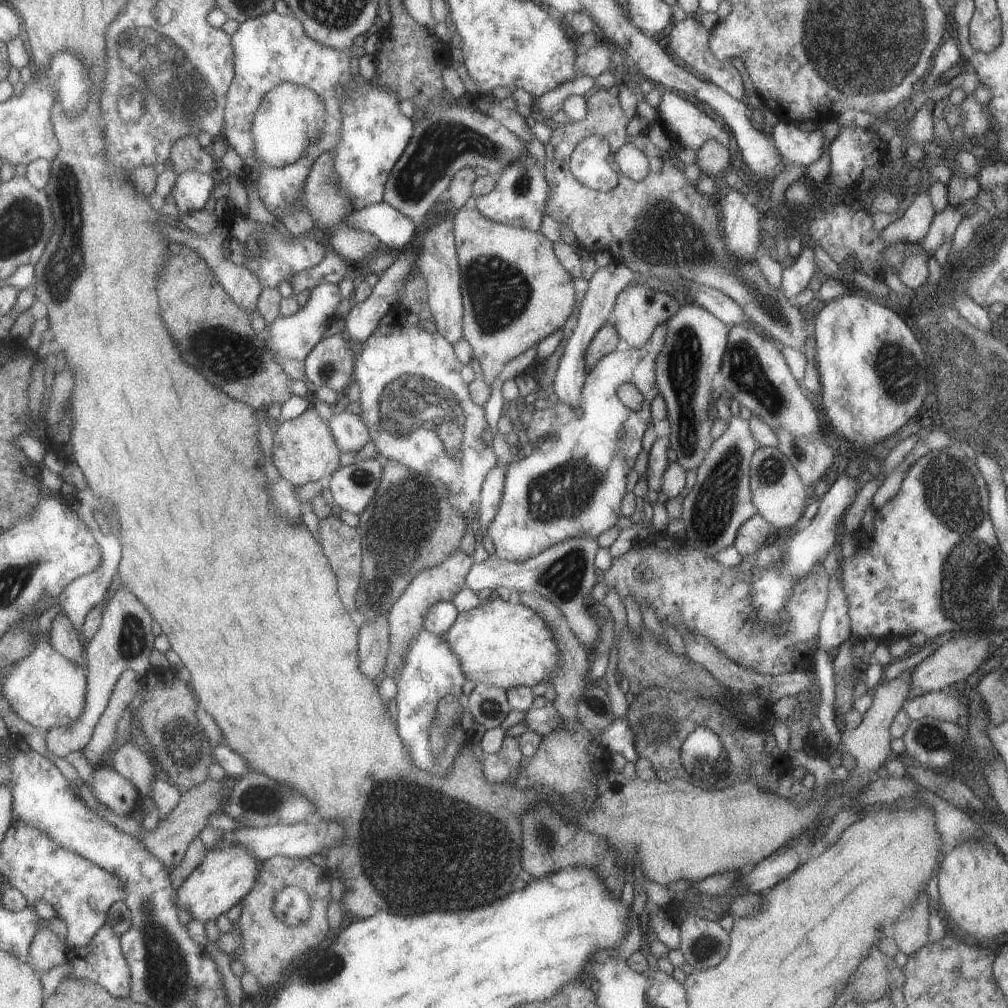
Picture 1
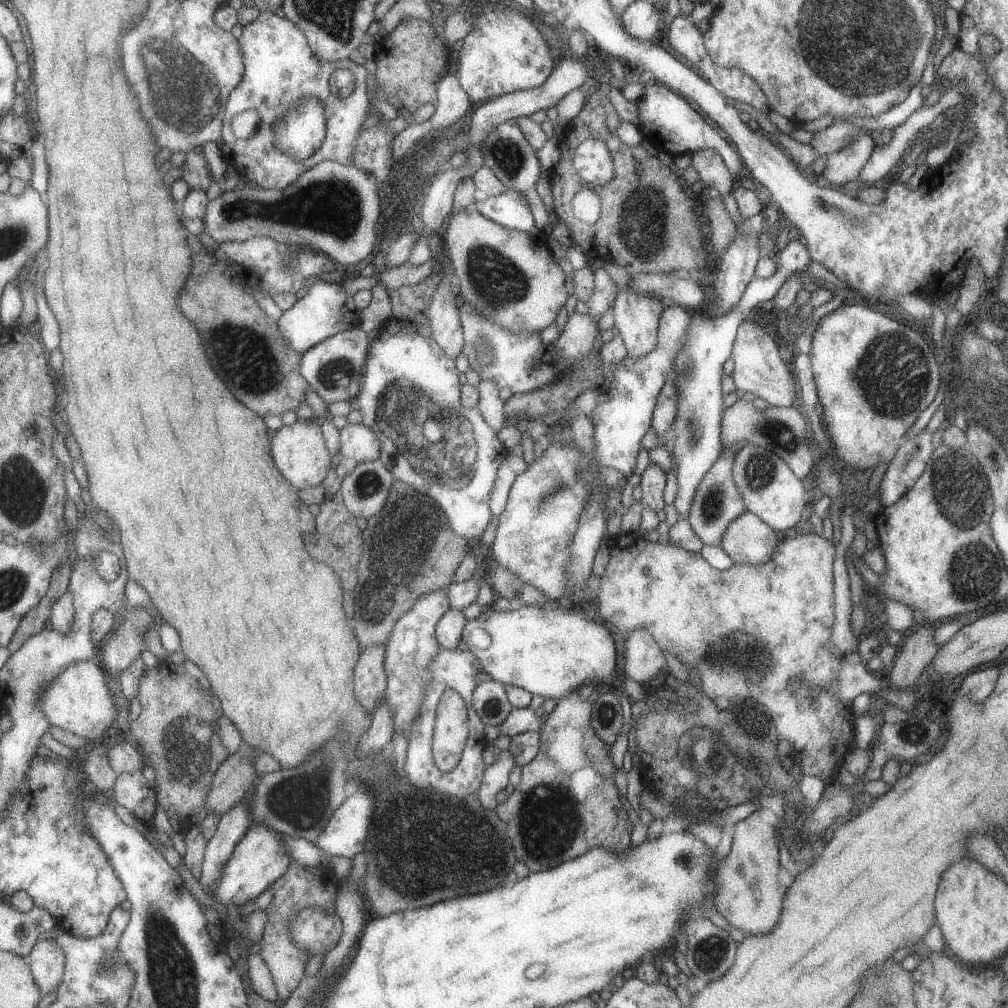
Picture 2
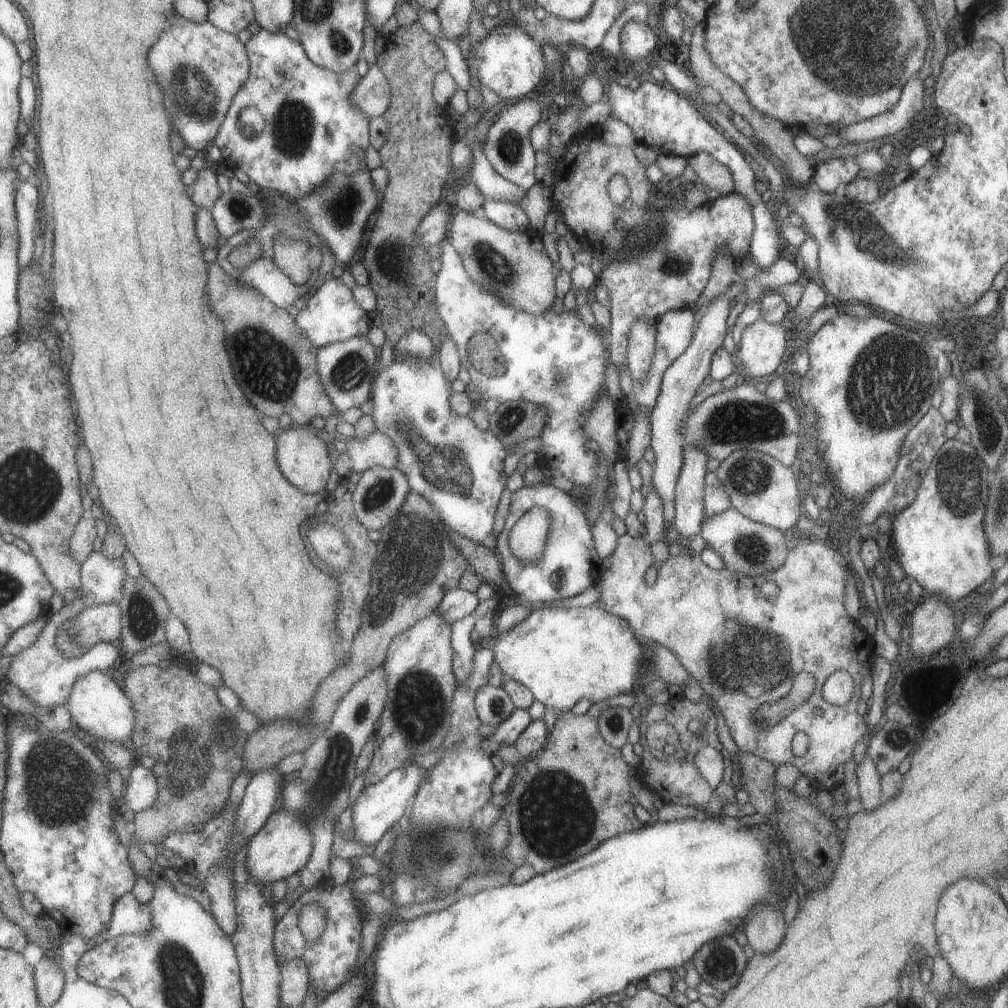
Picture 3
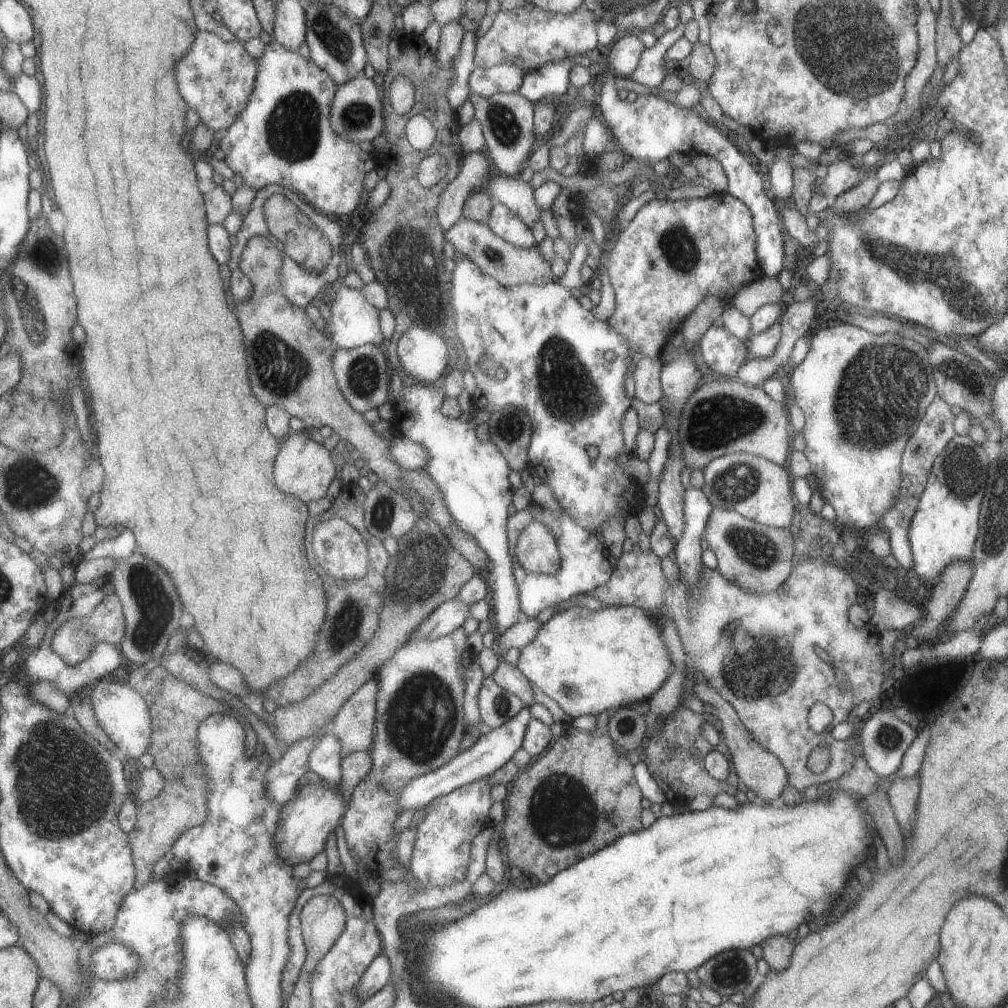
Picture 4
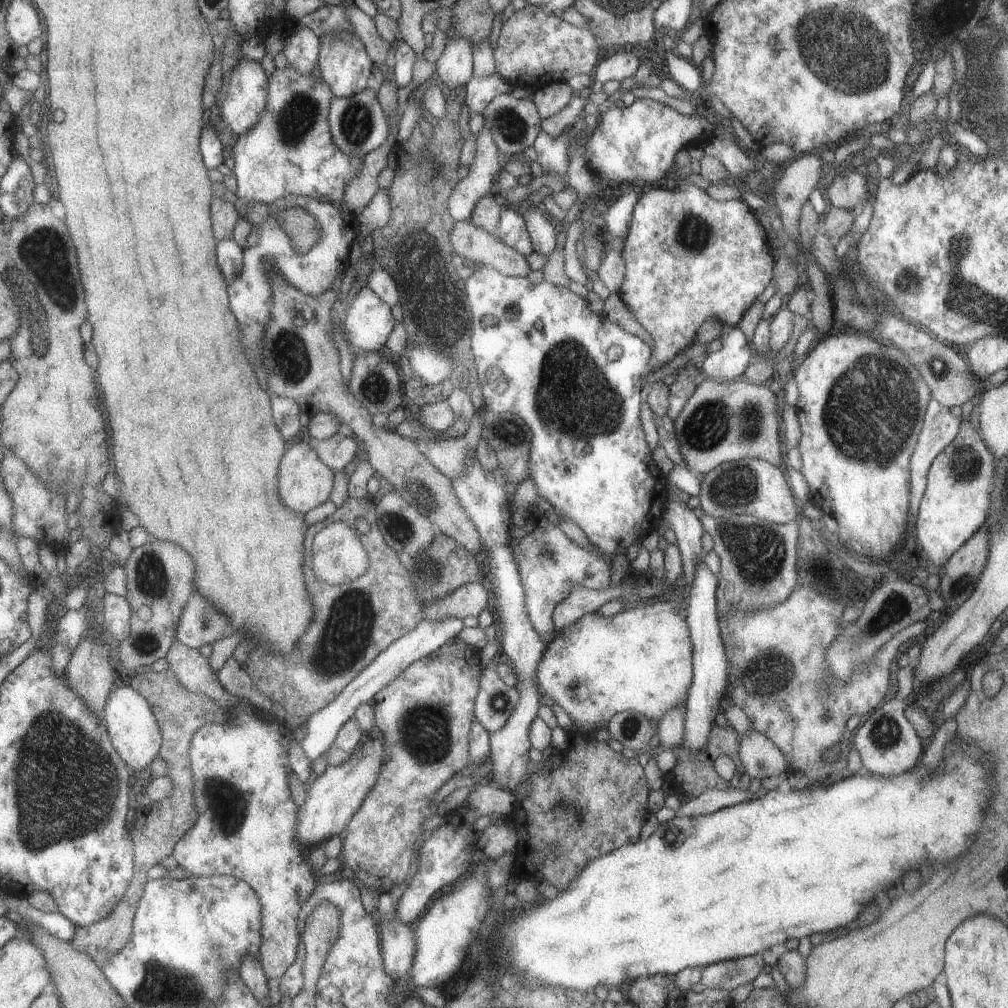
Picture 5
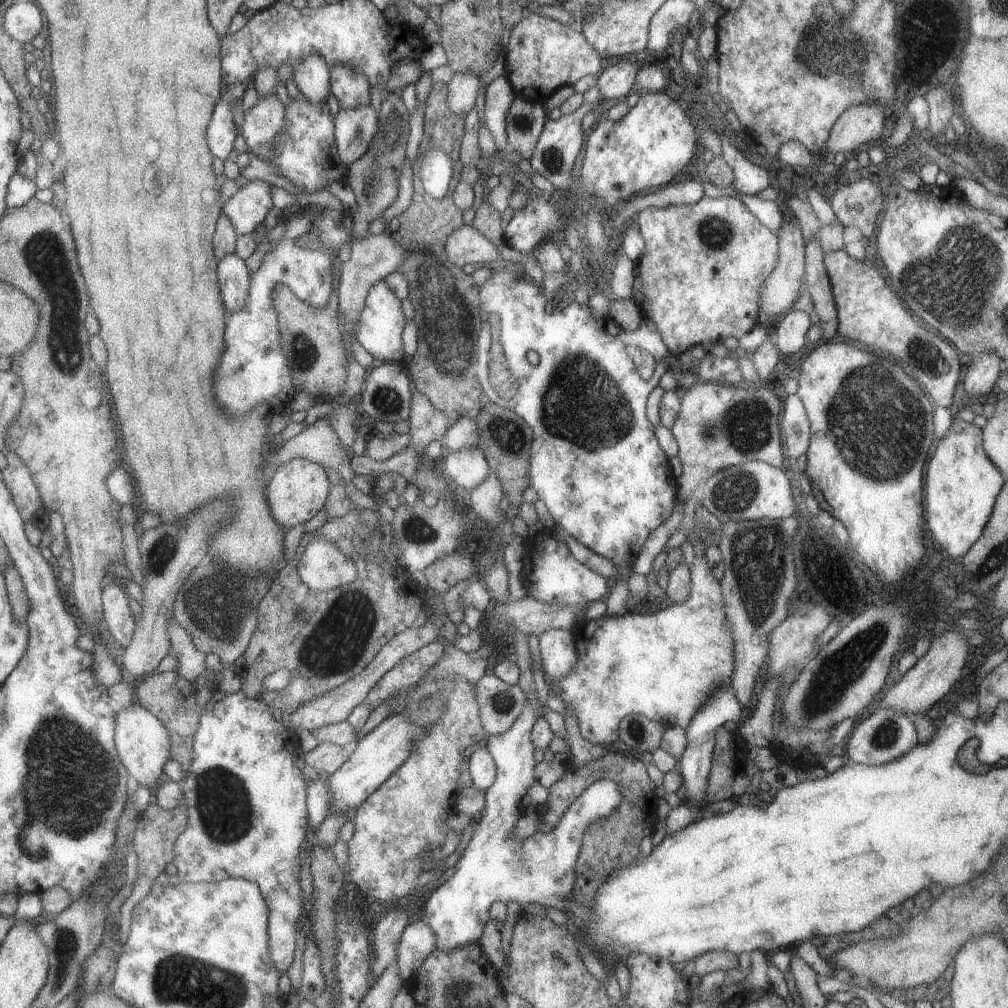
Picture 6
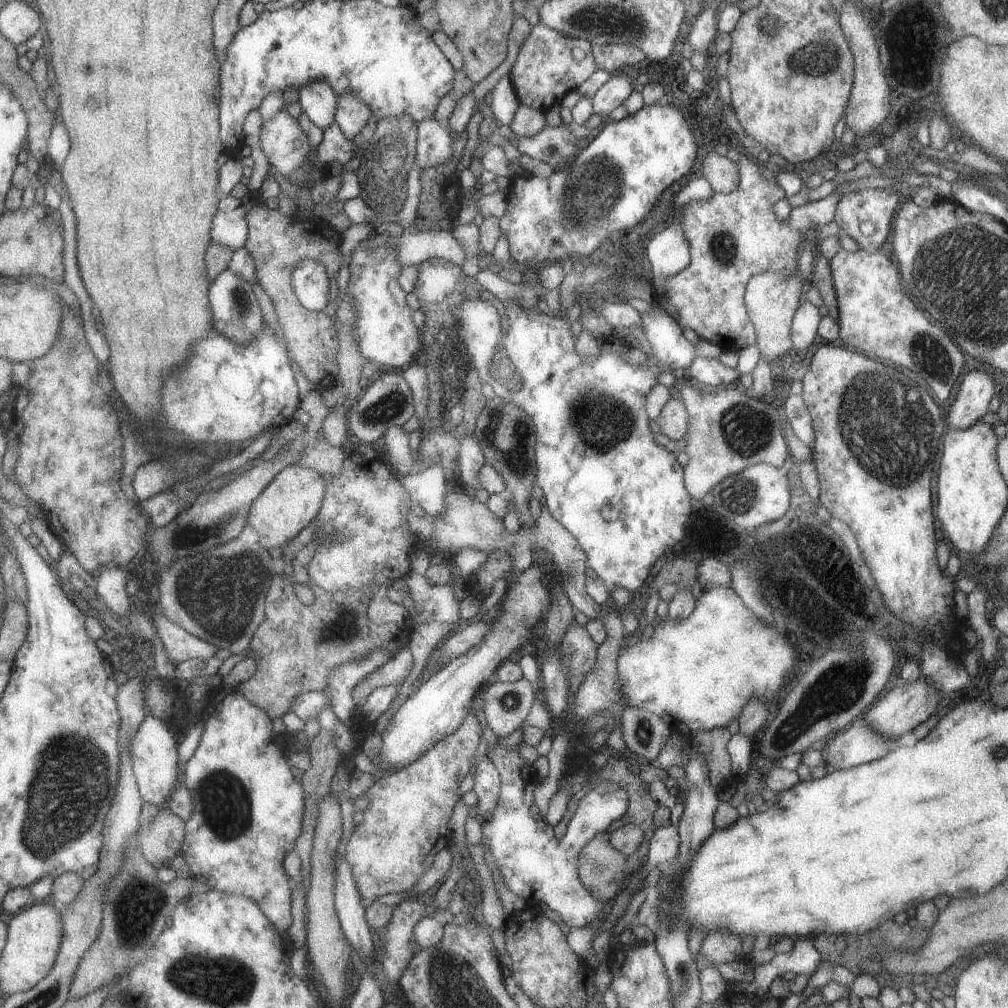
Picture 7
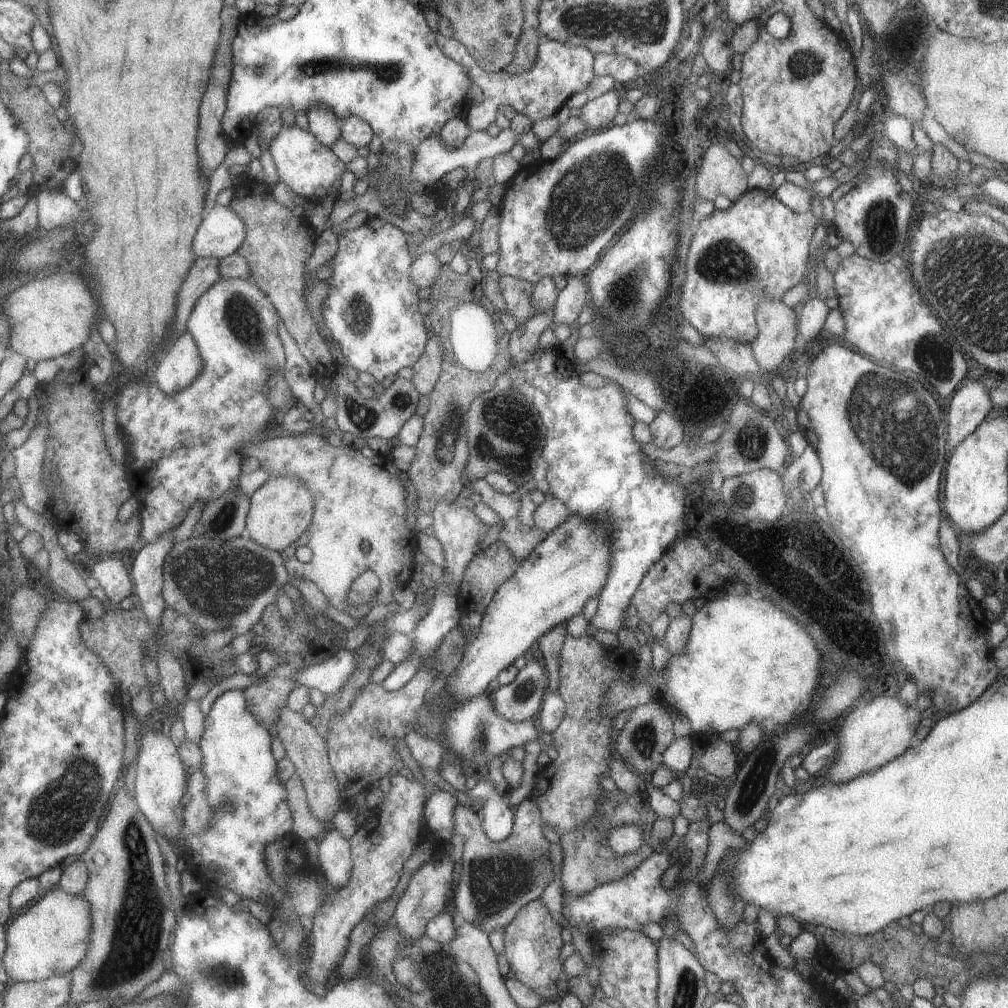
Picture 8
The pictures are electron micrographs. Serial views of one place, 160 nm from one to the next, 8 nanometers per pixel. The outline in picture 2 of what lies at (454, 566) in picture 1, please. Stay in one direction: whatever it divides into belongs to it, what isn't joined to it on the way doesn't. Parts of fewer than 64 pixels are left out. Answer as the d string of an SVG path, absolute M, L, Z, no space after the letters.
M450 586L423 595L418 603L405 615L392 632L390 641L386 644L386 667L388 674L388 689L385 702L391 707L394 718L394 730L405 735L424 712L424 701L430 683L434 680L431 666L442 645L438 639L439 621L452 609L449 596Z

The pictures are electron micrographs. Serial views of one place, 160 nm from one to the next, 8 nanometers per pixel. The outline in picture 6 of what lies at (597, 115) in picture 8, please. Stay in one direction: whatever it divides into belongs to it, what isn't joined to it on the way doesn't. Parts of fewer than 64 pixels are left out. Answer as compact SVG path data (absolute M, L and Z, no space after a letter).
M619 62L607 66L597 75L596 87L603 100L627 97L631 86L636 83L638 68L630 62Z

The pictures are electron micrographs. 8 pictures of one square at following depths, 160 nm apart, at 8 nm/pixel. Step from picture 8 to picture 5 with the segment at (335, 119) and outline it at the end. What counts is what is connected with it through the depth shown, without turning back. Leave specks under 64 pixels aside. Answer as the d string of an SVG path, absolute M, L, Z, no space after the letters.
M297 26L284 42L283 53L288 64L293 65L300 73L309 76L320 66L322 40L313 30Z

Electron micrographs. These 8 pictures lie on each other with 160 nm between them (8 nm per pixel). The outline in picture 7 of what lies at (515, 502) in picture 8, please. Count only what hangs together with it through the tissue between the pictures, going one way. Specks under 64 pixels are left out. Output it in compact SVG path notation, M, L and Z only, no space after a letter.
M465 435L459 443L459 462L457 476L463 484L475 491L482 486L478 481L478 470L486 463L481 447L473 435Z

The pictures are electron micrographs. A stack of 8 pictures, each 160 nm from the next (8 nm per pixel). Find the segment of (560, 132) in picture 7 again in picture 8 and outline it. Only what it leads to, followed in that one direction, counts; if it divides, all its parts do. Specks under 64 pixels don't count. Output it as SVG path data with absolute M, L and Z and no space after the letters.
M508 129L501 130L497 136L489 136L485 131L470 131L463 144L458 149L446 148L446 144L433 135L427 140L424 140L417 148L415 148L415 160L413 163L413 180L419 181L424 187L433 188L439 183L442 178L455 168L462 168L466 171L467 177L473 179L473 171L475 166L483 158L493 158L496 154L511 152L512 147L519 142L527 149L534 149L540 146L540 142L534 137L534 134L529 131L527 134L516 137L513 132Z

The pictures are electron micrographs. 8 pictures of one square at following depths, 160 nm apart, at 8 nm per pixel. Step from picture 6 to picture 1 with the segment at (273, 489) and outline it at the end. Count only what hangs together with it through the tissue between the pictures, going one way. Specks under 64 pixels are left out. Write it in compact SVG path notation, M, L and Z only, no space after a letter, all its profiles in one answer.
M314 407L292 420L274 425L275 431L272 458L280 474L297 487L305 487L323 478L331 478L341 468L341 448L331 431L330 425L321 418Z

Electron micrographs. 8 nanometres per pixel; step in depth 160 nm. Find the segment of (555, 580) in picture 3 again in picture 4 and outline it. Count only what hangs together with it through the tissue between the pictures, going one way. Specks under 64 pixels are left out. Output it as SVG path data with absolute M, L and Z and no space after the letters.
M531 502L527 508L516 511L515 514L509 516L506 524L506 535L509 537L511 550L515 548L519 533L531 521L540 521L550 529L551 536L554 536L555 539L558 555L560 556L560 567L558 573L554 575L530 573L515 560L513 574L518 587L520 610L522 616L525 616L527 619L536 617L539 612L547 607L559 605L572 596L587 594L594 588L604 585L609 580L614 569L612 559L607 555L597 535L590 533L581 525L575 524L575 521L565 511L562 510L562 514L557 511L548 512L542 510L534 502Z

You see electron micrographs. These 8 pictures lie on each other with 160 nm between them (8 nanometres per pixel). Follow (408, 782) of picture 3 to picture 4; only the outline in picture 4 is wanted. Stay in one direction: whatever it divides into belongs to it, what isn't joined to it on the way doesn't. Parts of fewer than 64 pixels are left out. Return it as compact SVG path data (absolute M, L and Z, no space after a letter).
M523 705L522 710L513 719L502 724L499 728L486 729L471 747L460 752L450 763L413 779L405 788L399 791L399 804L402 806L402 810L425 808L436 798L448 795L460 786L471 784L483 777L490 777L497 768L501 768L505 762L510 760L513 753L522 746L524 732L531 717L528 706Z

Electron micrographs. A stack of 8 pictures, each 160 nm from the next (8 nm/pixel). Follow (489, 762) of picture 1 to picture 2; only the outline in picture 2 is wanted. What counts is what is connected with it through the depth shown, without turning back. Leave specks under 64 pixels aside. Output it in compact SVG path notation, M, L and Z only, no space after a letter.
M506 750L501 751L498 756L495 756L495 760L485 767L480 787L476 792L476 798L481 804L481 808L496 810L495 794L500 790L509 789L507 776L515 765L512 754Z

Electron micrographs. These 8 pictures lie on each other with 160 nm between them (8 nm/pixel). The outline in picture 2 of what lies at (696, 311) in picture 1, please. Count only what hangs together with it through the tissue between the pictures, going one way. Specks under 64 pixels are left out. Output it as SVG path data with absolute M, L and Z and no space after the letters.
M802 239L787 241L777 254L776 271L765 278L750 279L737 304L727 314L715 317L707 314L691 315L686 333L687 341L678 351L674 360L674 370L667 379L673 379L677 393L677 408L669 436L673 438L673 458L676 468L676 495L672 505L679 518L688 515L698 482L705 476L709 467L719 458L722 450L720 441L720 416L724 408L720 385L723 362L731 357L732 344L738 326L749 319L754 307L761 305L780 289L791 274L802 275L808 269L810 256Z

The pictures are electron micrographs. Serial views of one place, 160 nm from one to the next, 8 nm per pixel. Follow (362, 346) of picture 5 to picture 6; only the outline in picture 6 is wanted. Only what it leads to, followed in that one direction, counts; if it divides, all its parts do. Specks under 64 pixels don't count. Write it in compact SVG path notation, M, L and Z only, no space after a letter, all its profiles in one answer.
M387 279L380 280L371 288L366 300L365 310L361 313L360 327L356 340L369 352L375 362L408 362L403 346L403 330L407 324L407 316L403 312L402 298L390 287Z

